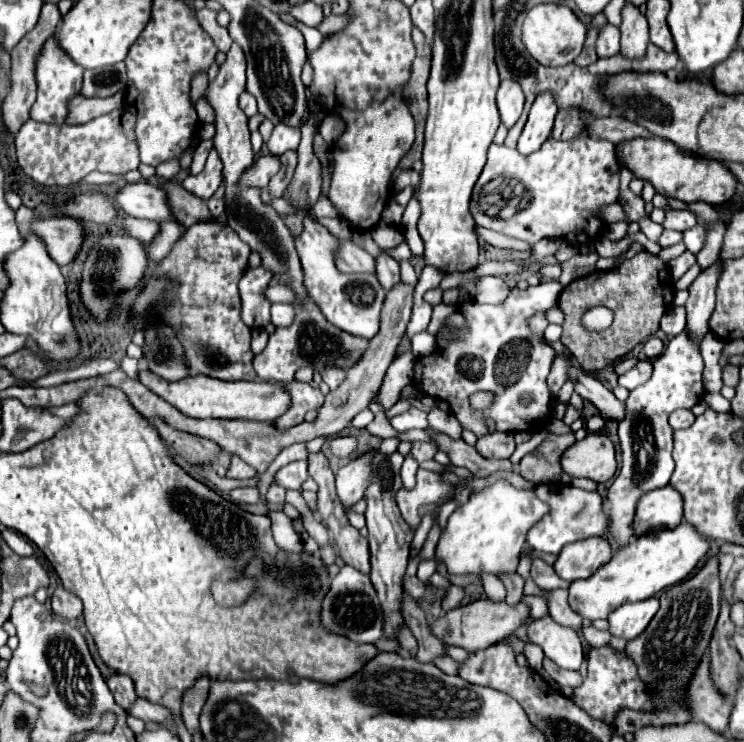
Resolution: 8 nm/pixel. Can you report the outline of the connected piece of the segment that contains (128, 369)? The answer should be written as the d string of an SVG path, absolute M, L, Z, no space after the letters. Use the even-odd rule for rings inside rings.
M124 356L122 362L120 362L120 368L122 368L130 378L136 378L136 374L138 374L138 370L140 370L140 362L134 360L134 358L130 358L130 356Z

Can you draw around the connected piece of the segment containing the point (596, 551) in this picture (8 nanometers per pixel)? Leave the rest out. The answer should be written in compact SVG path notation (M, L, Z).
M588 538L568 544L554 564L560 578L572 582L592 576L600 566L612 558L612 548L606 538Z

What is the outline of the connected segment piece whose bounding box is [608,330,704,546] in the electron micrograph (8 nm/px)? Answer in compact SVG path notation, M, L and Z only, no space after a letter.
M684 330L678 336L674 336L668 342L666 352L662 352L654 360L652 378L640 388L632 390L626 400L626 418L618 424L618 436L622 446L622 468L618 478L612 482L608 490L610 518L612 518L610 534L620 546L628 544L628 540L634 538L630 524L640 496L654 488L668 486L668 480L674 472L672 428L668 424L668 416L678 408L692 408L696 402L702 400L704 396L702 370L704 362L700 356L700 348L696 340L688 334L688 330Z

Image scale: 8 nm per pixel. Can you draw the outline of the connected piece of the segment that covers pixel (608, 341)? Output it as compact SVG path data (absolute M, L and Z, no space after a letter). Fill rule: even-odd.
M642 250L634 258L624 260L622 266L606 272L592 272L588 276L576 278L562 290L560 308L566 314L562 344L572 352L574 360L584 372L598 372L614 366L616 360L626 356L636 348L636 344L648 340L660 324L660 318L674 300L674 284L670 278L670 268L658 256ZM590 306L608 306L614 310L614 324L606 332L586 332L580 326L580 316Z

